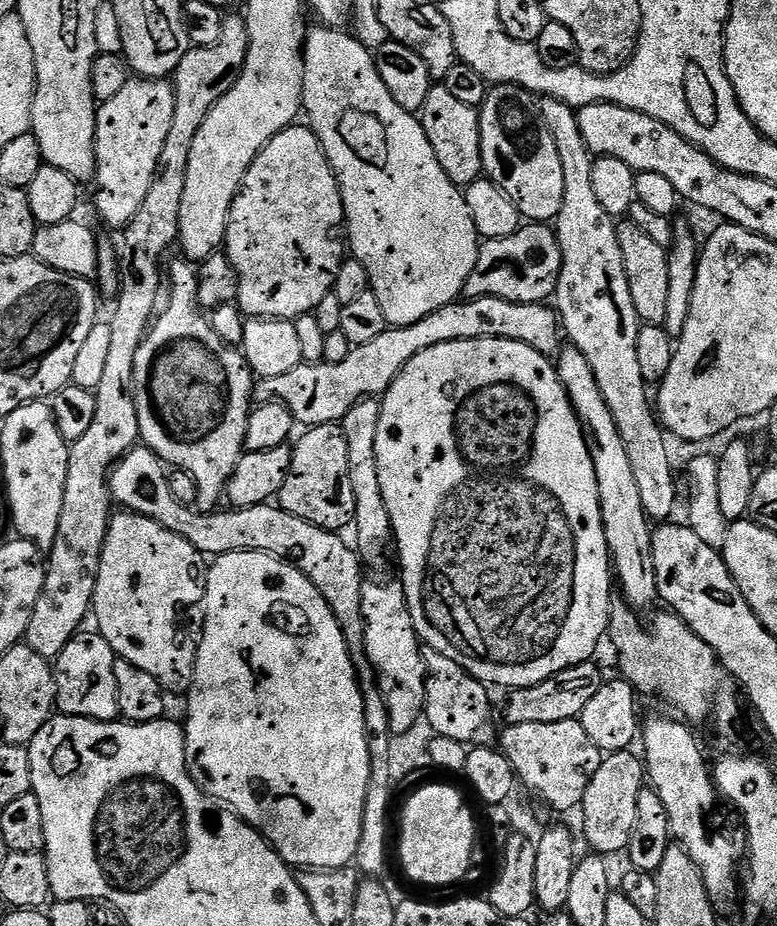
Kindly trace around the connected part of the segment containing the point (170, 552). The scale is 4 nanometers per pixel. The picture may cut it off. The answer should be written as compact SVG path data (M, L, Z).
M120 510L113 515L108 533L106 534L106 546L102 550L102 562L98 566L98 586L94 590L94 598L92 599L92 612L94 620L96 616L95 627L100 635L106 638L106 642L110 642L110 646L115 650L117 657L126 662L131 662L134 666L138 666L138 670L146 670L146 674L151 674L153 678L158 678L158 682L164 687L165 693L180 692L187 693L192 687L192 679L194 678L194 670L196 669L196 644L190 642L184 637L184 632L180 629L180 615L187 608L192 608L201 603L204 599L204 585L206 583L206 557L203 552L199 552L194 546L190 546L190 542L186 542L186 538L178 538L178 534L174 534L170 530L166 530L166 526L158 526L158 522L154 522L145 516L139 516L136 512Z

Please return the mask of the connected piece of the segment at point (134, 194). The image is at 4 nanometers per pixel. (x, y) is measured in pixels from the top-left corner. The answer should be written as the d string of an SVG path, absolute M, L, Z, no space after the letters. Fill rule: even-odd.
M129 78L126 86L122 86L122 91L97 107L96 178L94 181L96 212L110 227L122 230L132 221L134 214L138 214L138 209L150 190L150 182L154 182L154 174L158 170L158 157L162 154L162 146L166 142L170 122L174 122L174 90L167 79Z

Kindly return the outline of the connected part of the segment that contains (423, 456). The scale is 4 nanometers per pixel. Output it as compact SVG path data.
M478 338L477 340L459 340L458 342L442 342L438 346L430 346L430 350L422 350L422 354L414 354L410 362L394 378L394 382L388 387L380 400L380 421L378 422L378 442L376 443L376 457L378 458L378 483L382 486L382 498L386 498L386 510L392 519L392 535L394 537L394 552L400 555L400 573L398 579L406 590L406 602L410 606L410 618L414 618L416 634L431 651L438 654L446 654L446 658L454 658L458 666L462 666L474 679L485 686L497 684L503 690L515 690L529 688L554 674L558 674L567 668L573 668L579 664L587 664L593 659L596 647L600 639L605 639L608 631L608 614L612 610L614 599L614 569L610 563L608 543L604 533L602 522L602 510L600 509L600 495L598 494L598 478L594 474L594 462L588 449L588 437L580 420L576 416L574 406L564 389L564 383L560 380L557 365L547 356L543 356L538 350L526 346L522 342L510 342L502 338Z

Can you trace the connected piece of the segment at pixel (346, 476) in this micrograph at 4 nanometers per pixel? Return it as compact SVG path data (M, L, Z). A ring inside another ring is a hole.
M327 424L326 426L314 426L307 430L301 431L300 441L299 436L295 443L292 444L292 461L290 462L290 474L286 474L286 482L282 482L282 490L278 497L279 507L285 508L290 514L294 514L298 518L302 518L306 522L310 522L319 528L327 528L329 532L339 533L340 528L351 525L354 521L354 486L350 486L350 466L348 464L346 451L346 434L340 424Z

